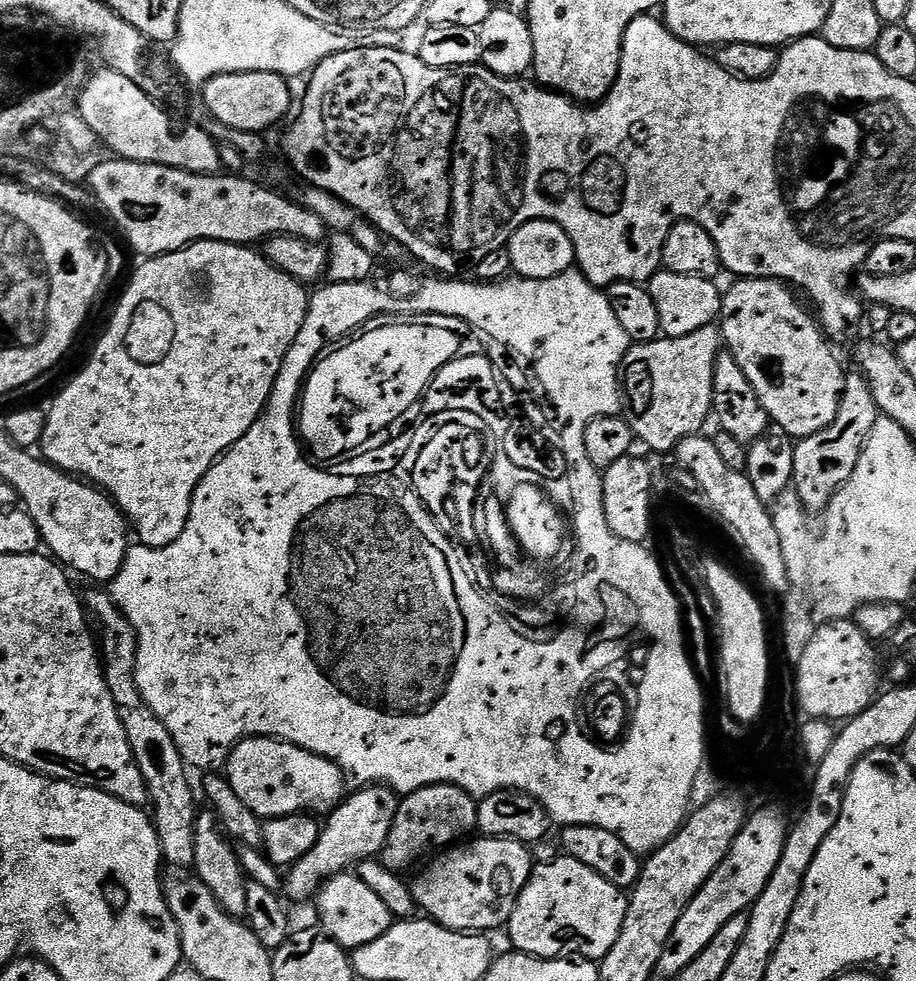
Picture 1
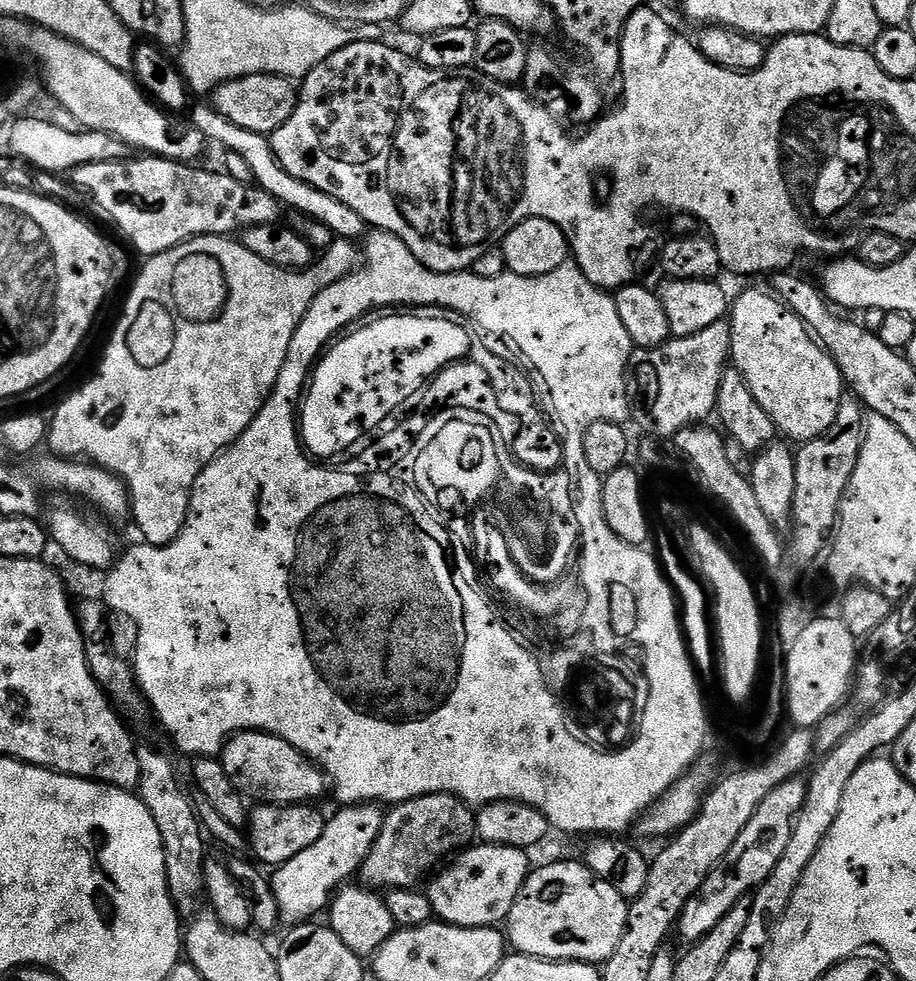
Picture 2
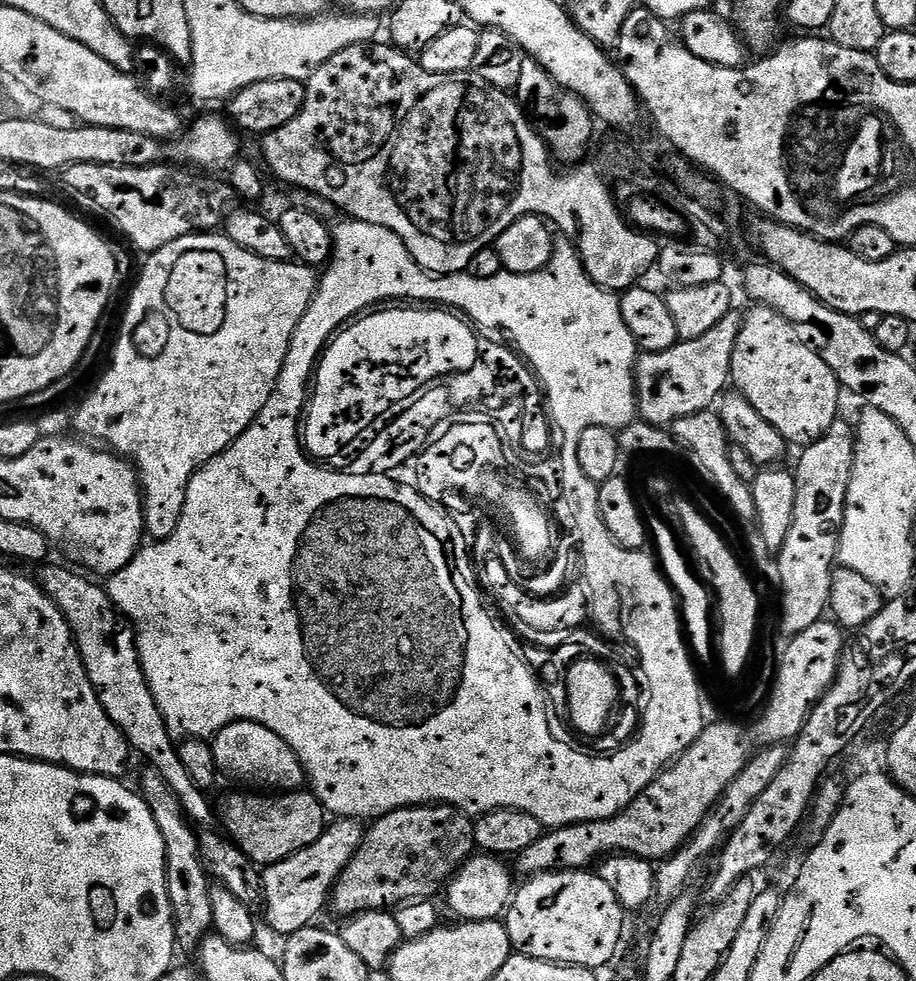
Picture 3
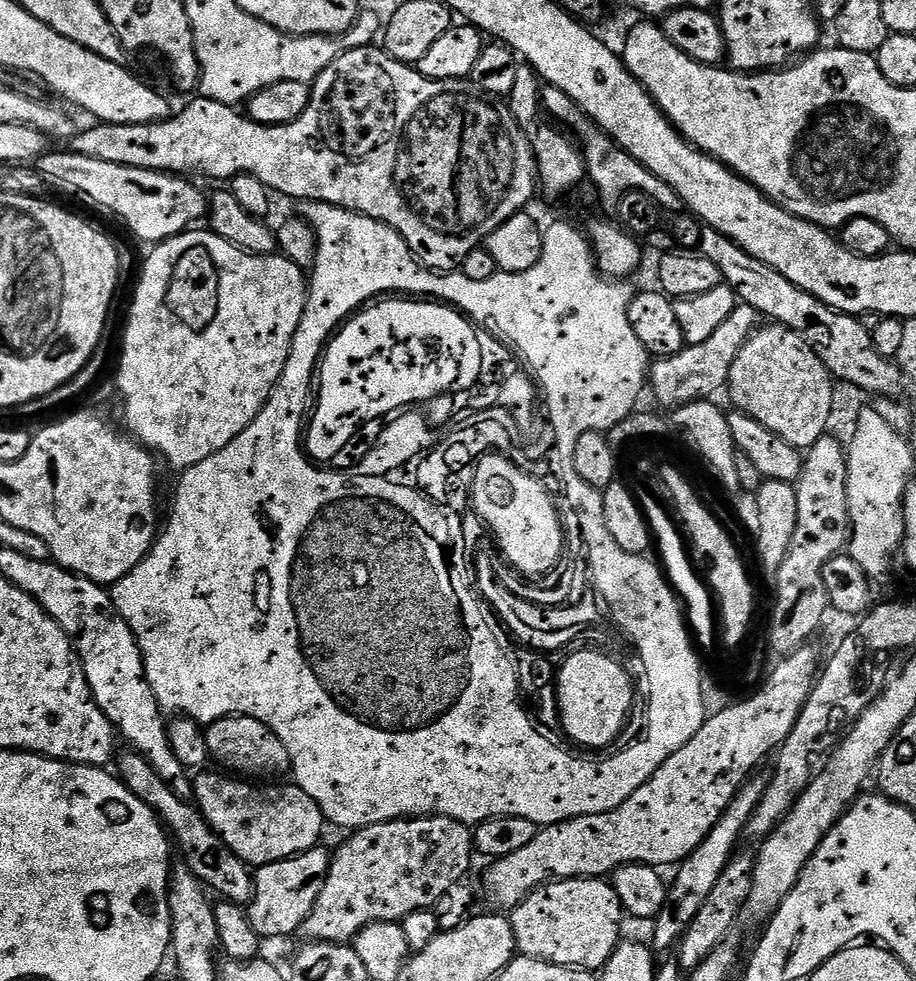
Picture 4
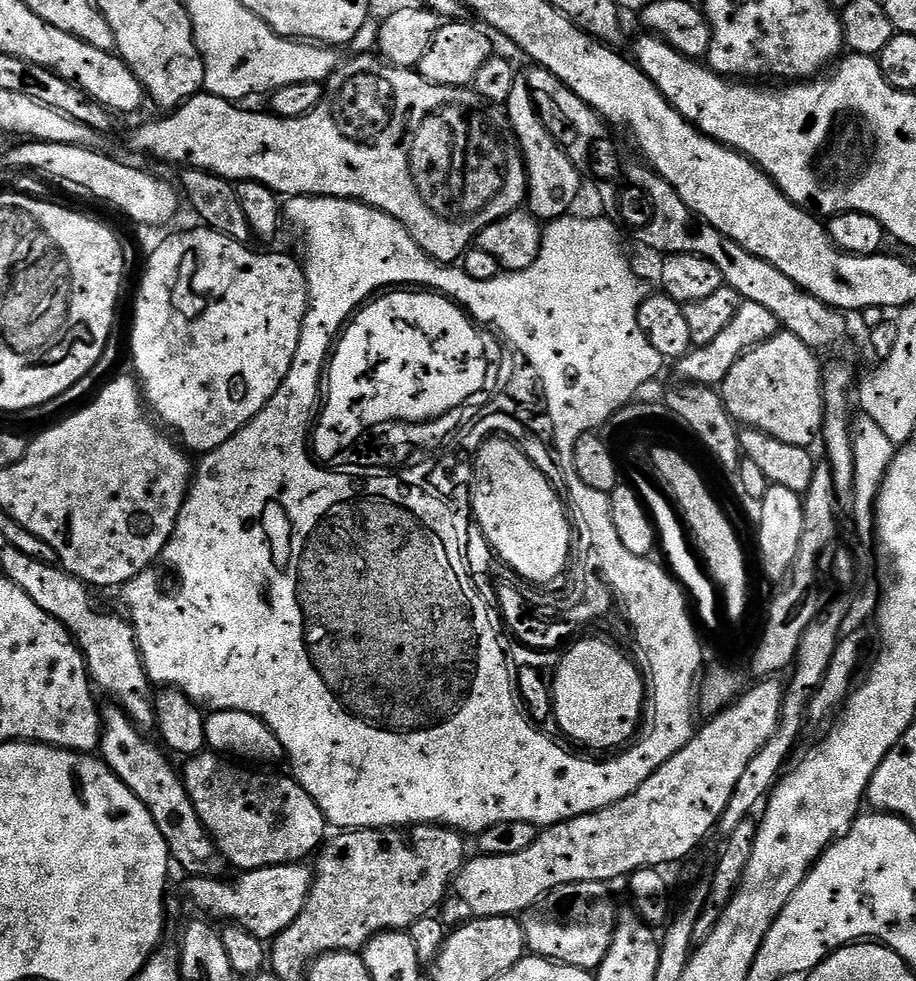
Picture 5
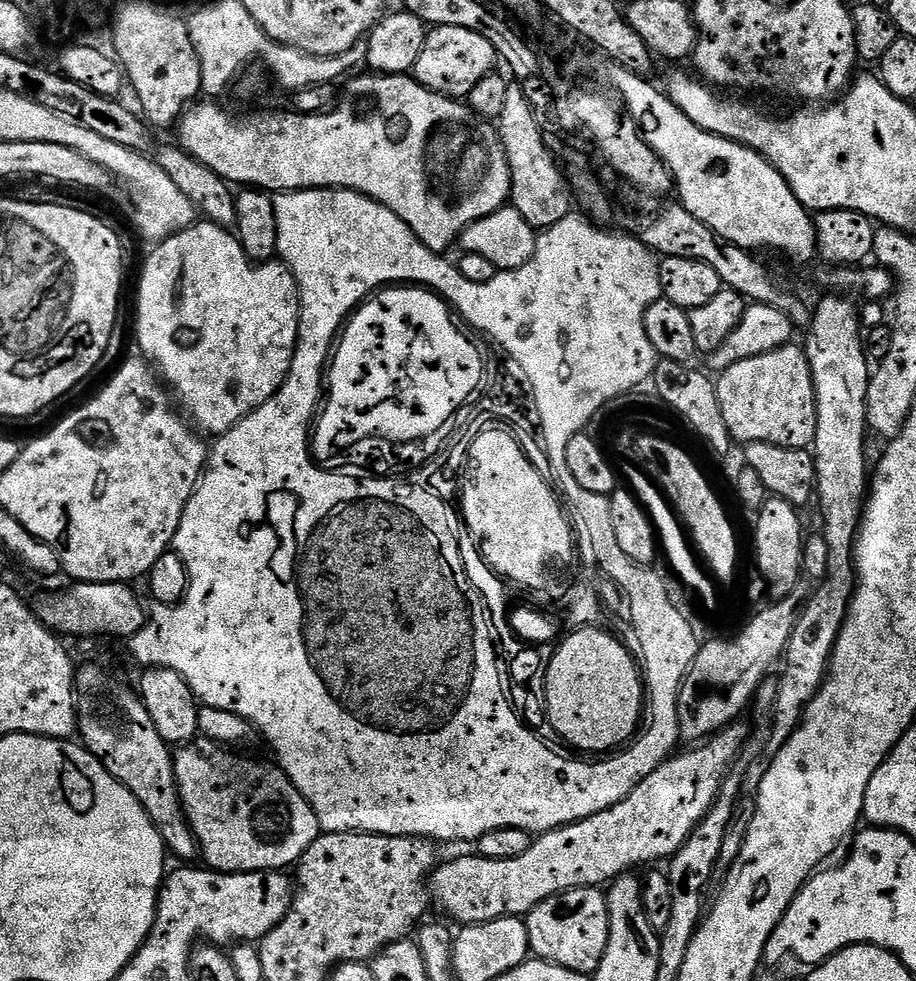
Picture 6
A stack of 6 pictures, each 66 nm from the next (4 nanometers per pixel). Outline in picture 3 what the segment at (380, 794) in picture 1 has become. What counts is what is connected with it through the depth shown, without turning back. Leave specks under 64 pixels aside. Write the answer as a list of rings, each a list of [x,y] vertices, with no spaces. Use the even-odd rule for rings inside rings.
[[[337,819],[325,827],[321,836],[310,846],[298,850],[282,862],[269,864],[263,869],[264,920],[280,935],[280,938],[293,936],[298,930],[309,927],[312,920],[329,903],[336,880],[346,870],[350,858],[364,841],[365,825],[359,820]]]

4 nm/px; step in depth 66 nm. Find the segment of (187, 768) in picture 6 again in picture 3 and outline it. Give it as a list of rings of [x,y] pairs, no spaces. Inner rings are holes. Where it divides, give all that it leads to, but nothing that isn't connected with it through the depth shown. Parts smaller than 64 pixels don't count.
[[[240,790],[237,796],[225,802],[224,812],[222,808],[223,831],[258,866],[277,864],[310,846],[321,836],[325,827],[324,807],[320,805],[319,798],[308,790],[287,794],[257,794],[252,790]]]

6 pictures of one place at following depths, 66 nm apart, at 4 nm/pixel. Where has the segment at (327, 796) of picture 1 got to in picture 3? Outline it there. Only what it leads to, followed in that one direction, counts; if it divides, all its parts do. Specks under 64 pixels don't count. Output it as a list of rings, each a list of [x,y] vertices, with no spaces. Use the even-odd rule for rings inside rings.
[[[239,720],[228,724],[217,732],[210,741],[214,750],[214,762],[221,773],[224,772],[240,786],[252,790],[271,790],[276,794],[287,794],[303,789],[306,784],[304,767],[298,762],[294,750],[274,730],[266,730],[258,722]]]

